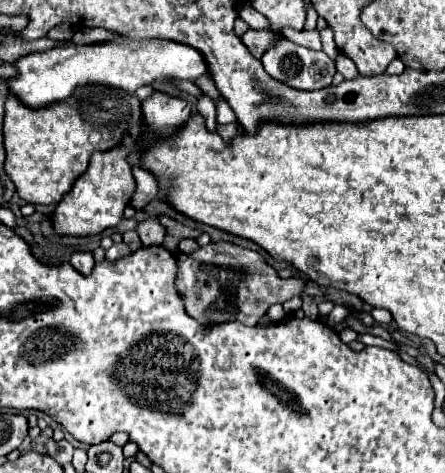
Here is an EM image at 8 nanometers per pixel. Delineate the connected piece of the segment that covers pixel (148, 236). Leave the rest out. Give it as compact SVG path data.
M147 218L147 220L139 222L139 224L137 224L137 232L139 232L139 236L141 236L143 246L161 244L161 236L163 236L161 228L163 228L163 226L159 224L157 218Z

